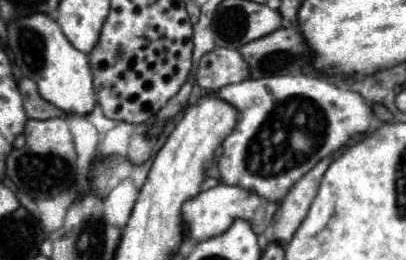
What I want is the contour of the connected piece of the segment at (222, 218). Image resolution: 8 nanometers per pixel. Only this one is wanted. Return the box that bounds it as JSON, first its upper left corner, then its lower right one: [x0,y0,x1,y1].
[183,184,277,240]

